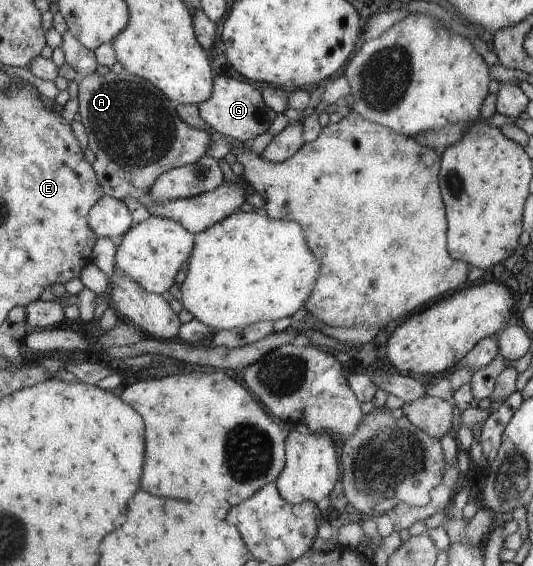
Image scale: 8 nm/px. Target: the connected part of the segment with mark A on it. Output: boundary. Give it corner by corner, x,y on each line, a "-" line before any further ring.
65,32
62,38
63,44
60,48
65,53
63,54
65,63
83,76
78,83
78,113
89,138
88,148
95,154
93,167
96,168
96,175
99,176
100,183
103,185
104,195
121,201
125,198
136,198
139,201
139,198
147,194
147,190
151,191
153,184
161,174
173,168
198,163
203,156
207,156
207,148
211,146
211,142
222,137
216,132
211,134
209,130
201,130
201,128
193,128
185,124
184,120
177,115
176,104
144,79
128,74
126,71
122,71
121,74
110,71
109,74
99,76
95,73
99,64
93,54
94,51
85,48
71,32

